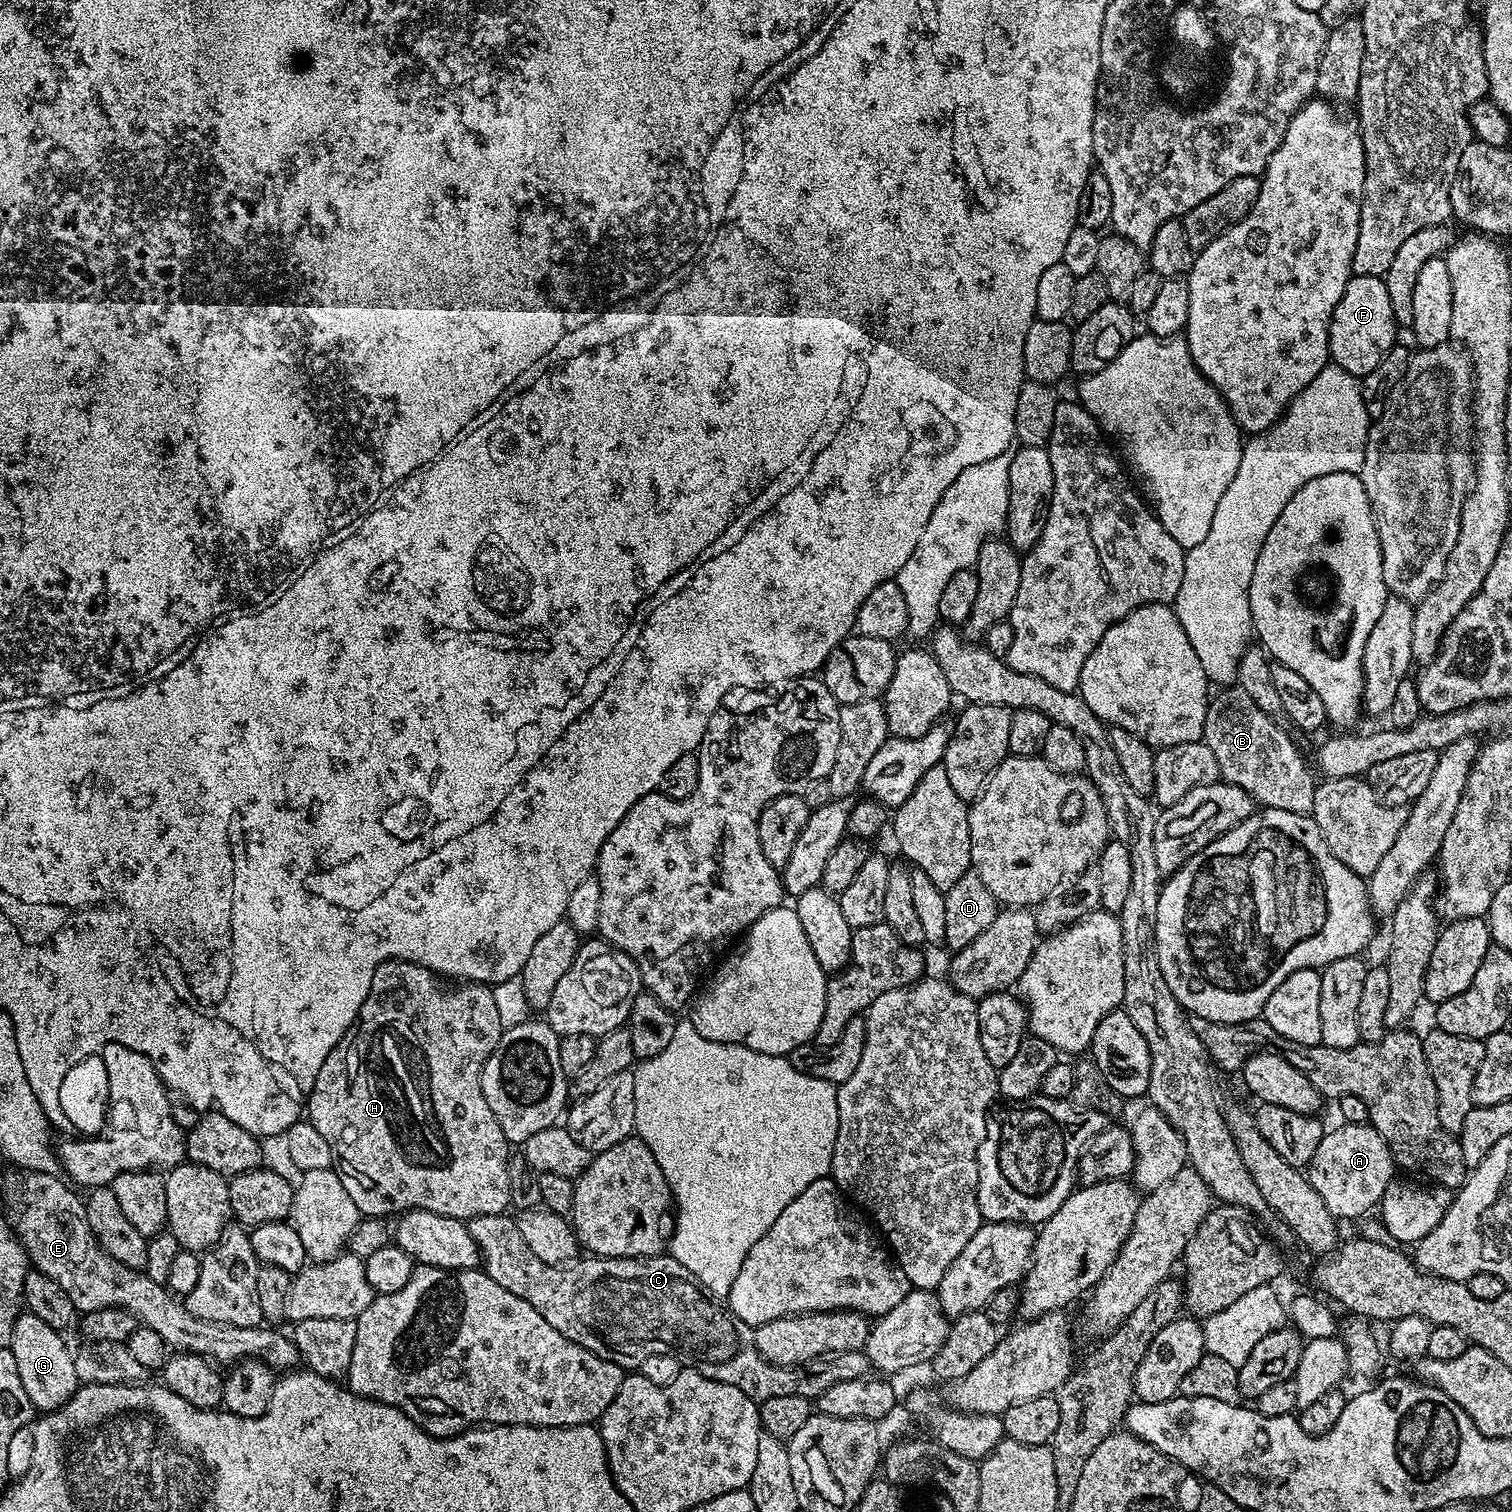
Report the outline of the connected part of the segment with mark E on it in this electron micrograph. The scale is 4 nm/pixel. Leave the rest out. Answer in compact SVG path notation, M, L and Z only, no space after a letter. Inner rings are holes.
M35 1170L20 1175L24 1176L12 1176L4 1184L4 1200L12 1211L11 1227L24 1245L35 1271L58 1282L58 1286L70 1294L70 1302L74 1302L77 1313L125 1308L143 1327L160 1335L166 1345L203 1356L217 1365L228 1366L245 1358L255 1358L264 1361L272 1370L292 1370L301 1363L300 1352L291 1335L284 1333L283 1336L272 1326L247 1328L198 1318L190 1314L165 1285L150 1282L143 1271L122 1266L112 1256L107 1256L90 1230L84 1200L76 1197L71 1192L73 1189L63 1179L59 1180L59 1175Z

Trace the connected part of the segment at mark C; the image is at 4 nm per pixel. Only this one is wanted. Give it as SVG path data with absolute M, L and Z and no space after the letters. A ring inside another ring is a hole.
M508 1214L499 1216L476 1216L467 1221L470 1234L476 1245L480 1247L482 1270L498 1286L510 1290L510 1294L518 1294L558 1334L562 1334L570 1342L590 1350L595 1356L615 1357L615 1352L624 1356L643 1358L650 1354L674 1354L687 1367L694 1368L706 1378L714 1378L718 1382L726 1382L730 1386L738 1386L742 1394L757 1402L770 1398L801 1395L802 1398L815 1401L830 1386L837 1382L854 1382L854 1378L868 1378L874 1369L870 1358L862 1350L854 1352L833 1352L819 1356L809 1364L787 1368L771 1364L762 1354L758 1354L756 1333L753 1325L742 1322L731 1311L719 1308L688 1275L686 1266L679 1264L670 1254L658 1256L601 1256L599 1258L577 1259L567 1266L547 1264L537 1258L523 1241L515 1219Z

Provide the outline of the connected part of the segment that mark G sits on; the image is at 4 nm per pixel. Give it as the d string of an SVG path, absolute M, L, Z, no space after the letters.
M30 1314L17 1316L12 1332L10 1345L14 1354L14 1362L18 1362L18 1378L22 1378L22 1386L30 1398L33 1409L41 1413L54 1412L61 1408L72 1396L78 1381L74 1374L72 1357L73 1349L64 1345L65 1337L56 1332L42 1318L34 1318Z

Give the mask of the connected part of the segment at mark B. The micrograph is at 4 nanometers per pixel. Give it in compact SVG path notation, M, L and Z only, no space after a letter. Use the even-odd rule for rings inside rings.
M1238 686L1217 692L1220 693L1211 697L1208 706L1202 742L1214 750L1221 777L1242 786L1264 808L1311 813L1318 784L1312 781L1312 772L1300 757L1295 742Z

